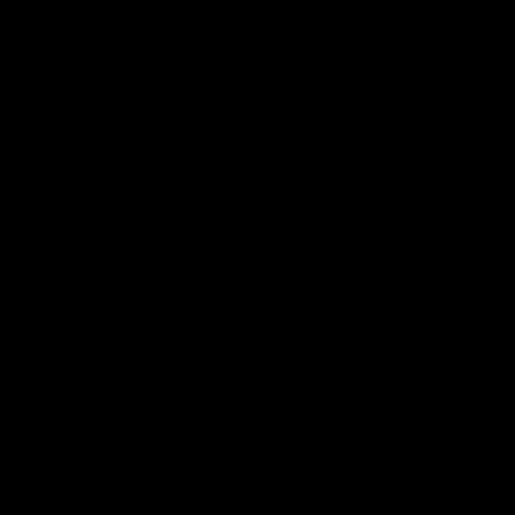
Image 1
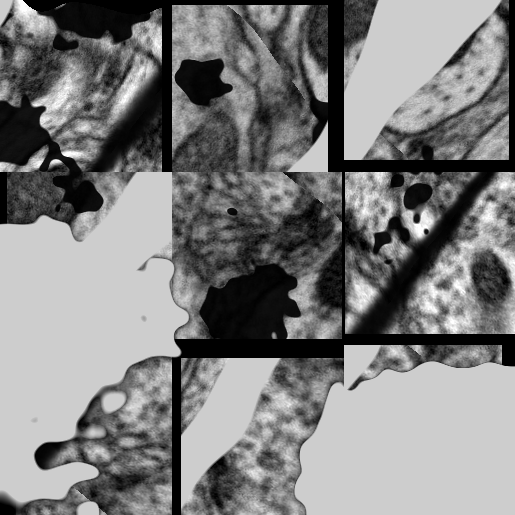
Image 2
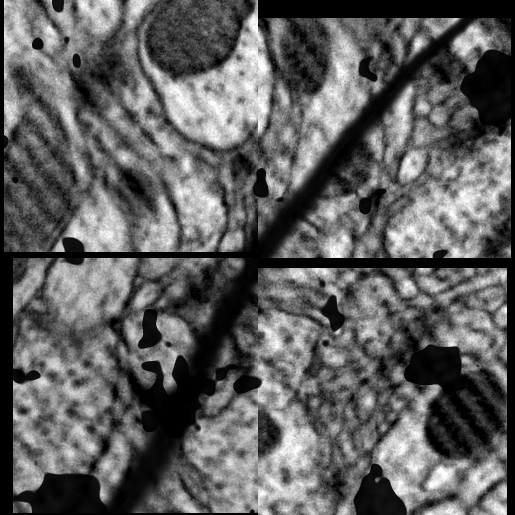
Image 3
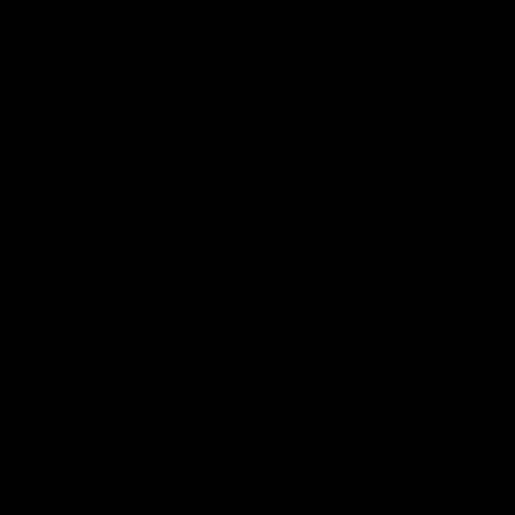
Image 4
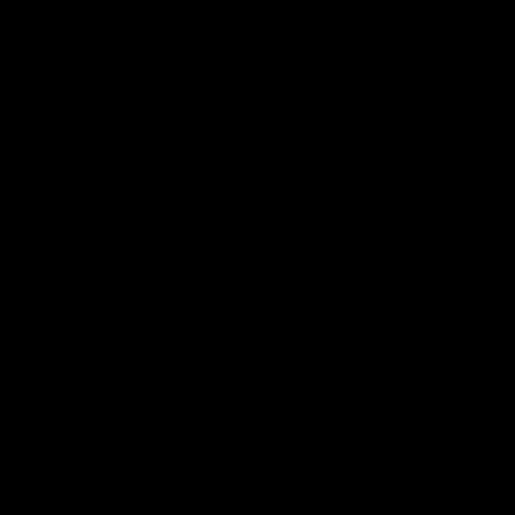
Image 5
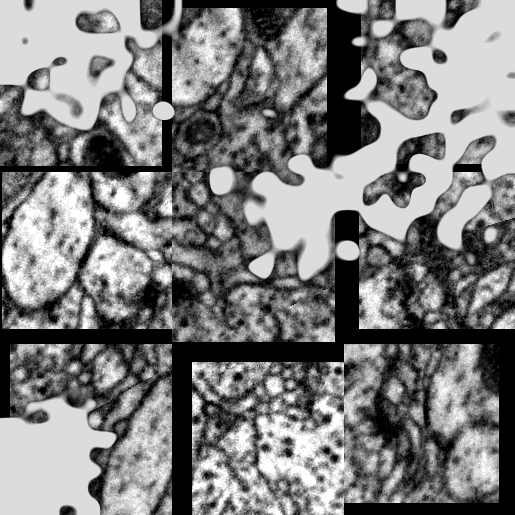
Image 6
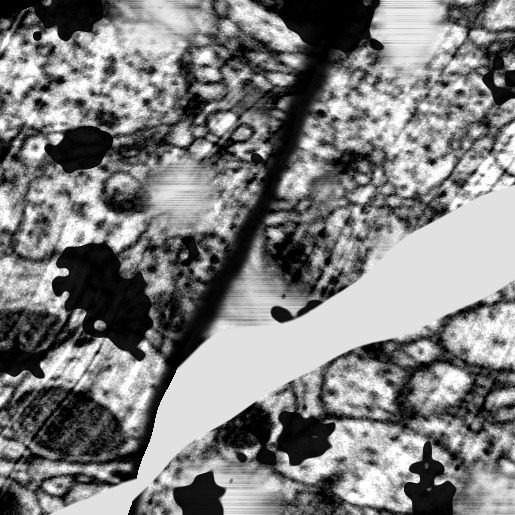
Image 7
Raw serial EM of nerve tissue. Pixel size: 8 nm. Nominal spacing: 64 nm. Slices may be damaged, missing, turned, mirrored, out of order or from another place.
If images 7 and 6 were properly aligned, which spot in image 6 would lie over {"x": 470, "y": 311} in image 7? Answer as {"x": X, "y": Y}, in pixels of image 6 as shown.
{"x": 212, "y": 417}

